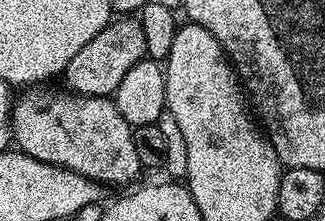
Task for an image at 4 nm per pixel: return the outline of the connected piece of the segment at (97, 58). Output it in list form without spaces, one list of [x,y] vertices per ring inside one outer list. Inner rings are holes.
[[[116,18],[112,23],[107,24],[105,28],[66,66],[62,74],[62,81],[69,93],[77,96],[107,96],[111,97],[119,88],[122,78],[129,73],[130,68],[145,59],[146,56],[146,38],[142,38],[142,26],[139,19],[136,18]]]

